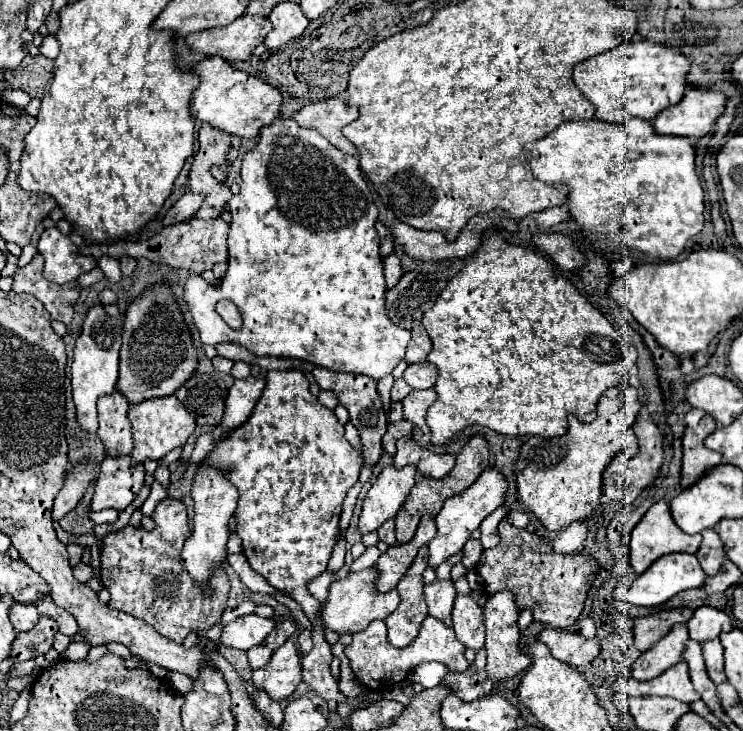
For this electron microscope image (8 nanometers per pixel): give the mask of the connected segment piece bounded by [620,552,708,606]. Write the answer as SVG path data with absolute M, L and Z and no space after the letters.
M686 552L668 554L662 556L662 560L656 560L644 574L640 574L636 582L630 586L630 590L620 598L636 606L660 606L668 602L672 596L676 596L678 592L684 592L690 588L702 588L706 578L708 576L706 572L702 572L702 566L694 554L686 554Z

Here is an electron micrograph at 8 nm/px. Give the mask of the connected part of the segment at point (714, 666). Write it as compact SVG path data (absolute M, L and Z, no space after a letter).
M716 638L716 640L712 640L712 642L704 642L704 644L702 644L702 652L704 652L708 676L710 676L716 684L726 682L726 674L724 674L724 648L722 648L720 640Z

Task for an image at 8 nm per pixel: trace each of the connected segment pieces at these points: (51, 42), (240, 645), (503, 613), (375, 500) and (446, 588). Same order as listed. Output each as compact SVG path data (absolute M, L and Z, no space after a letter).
M46 36L42 40L42 46L40 46L40 54L46 56L46 58L56 58L58 56L58 40L54 36Z
M248 614L224 626L222 636L216 642L216 648L226 646L226 648L250 650L258 646L272 630L274 630L272 618L260 618L256 614Z
M510 590L496 592L488 596L488 604L484 608L486 618L486 650L488 650L488 664L486 672L492 682L510 678L530 666L530 658L520 650L520 630L518 630L518 616L520 610L516 606L516 598Z
M388 464L380 472L364 498L358 524L362 534L378 530L388 518L396 516L410 488L416 484L416 474L418 468L414 468L414 464L408 464L406 468L394 468L394 464Z
M434 580L424 586L424 598L428 604L428 614L442 620L446 626L450 624L450 614L456 598L456 588L452 580Z

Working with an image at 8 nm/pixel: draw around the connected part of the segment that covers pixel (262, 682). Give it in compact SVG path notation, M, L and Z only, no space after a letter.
M286 640L274 654L272 660L254 670L252 684L270 694L272 700L286 700L296 686L302 682L302 654L292 640Z

